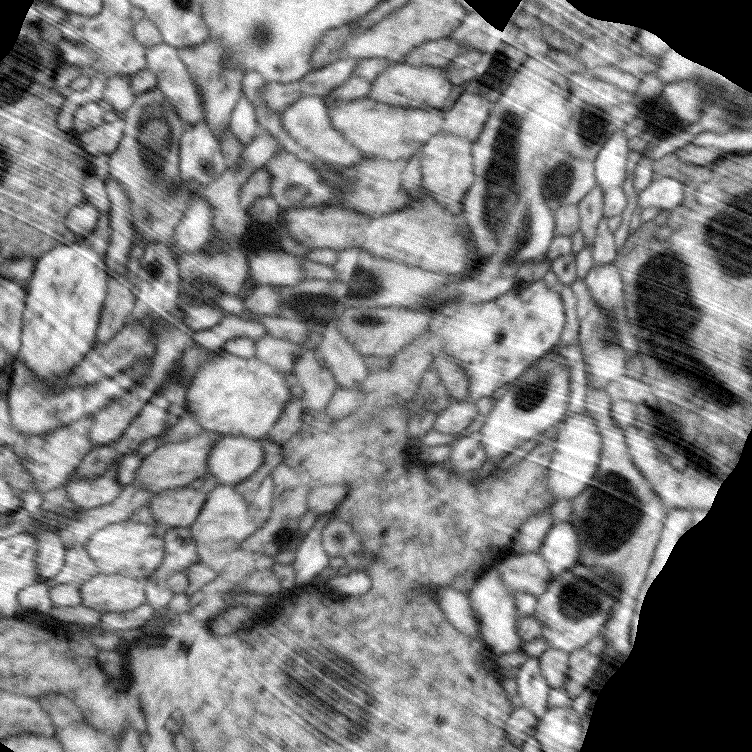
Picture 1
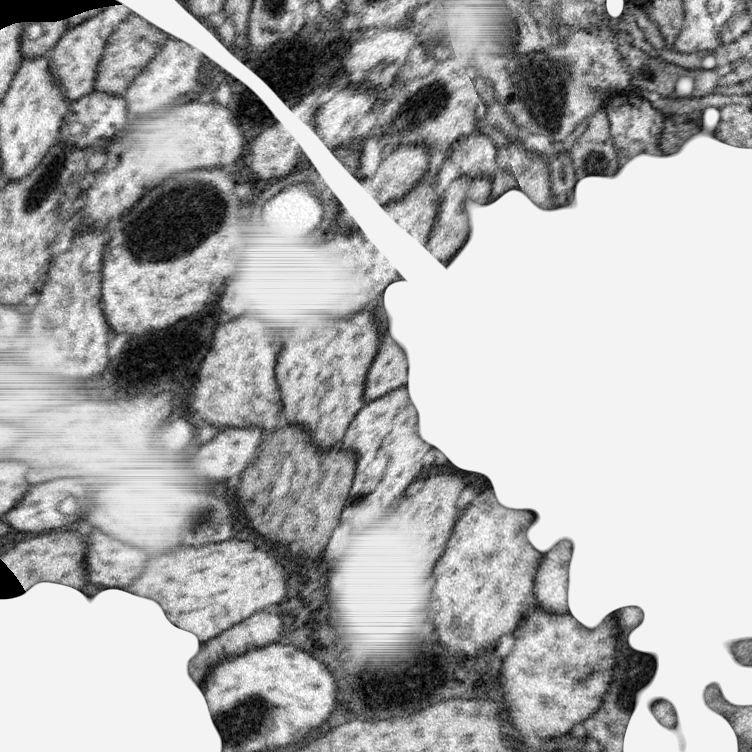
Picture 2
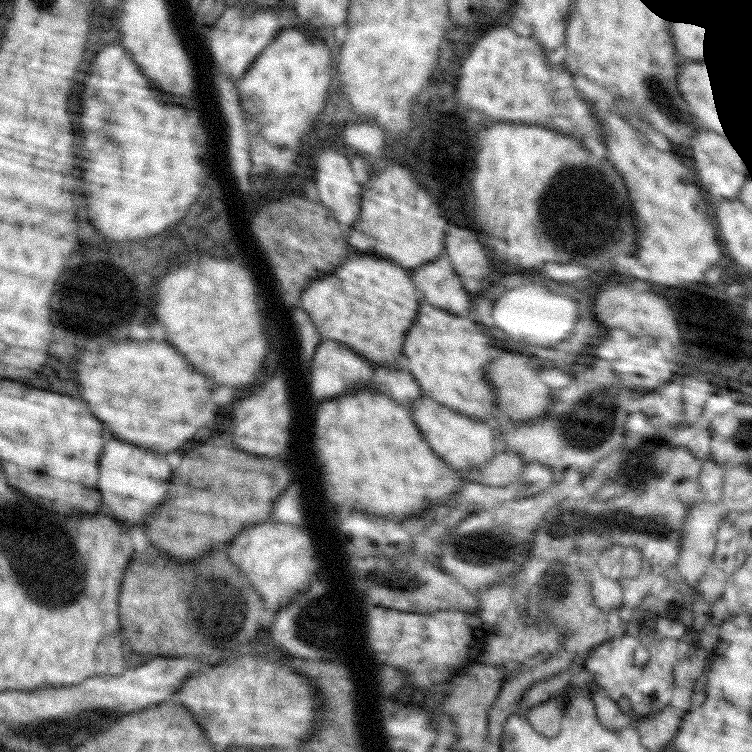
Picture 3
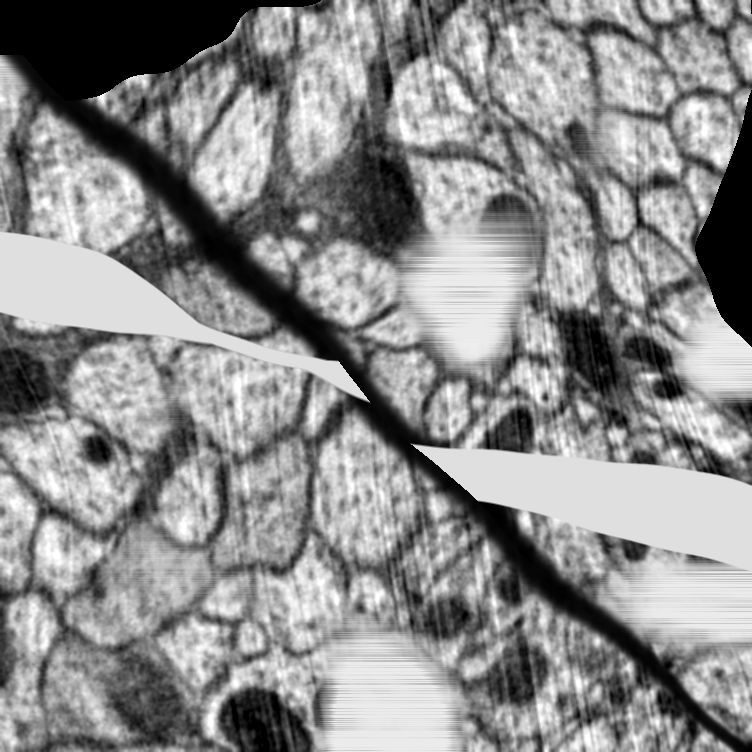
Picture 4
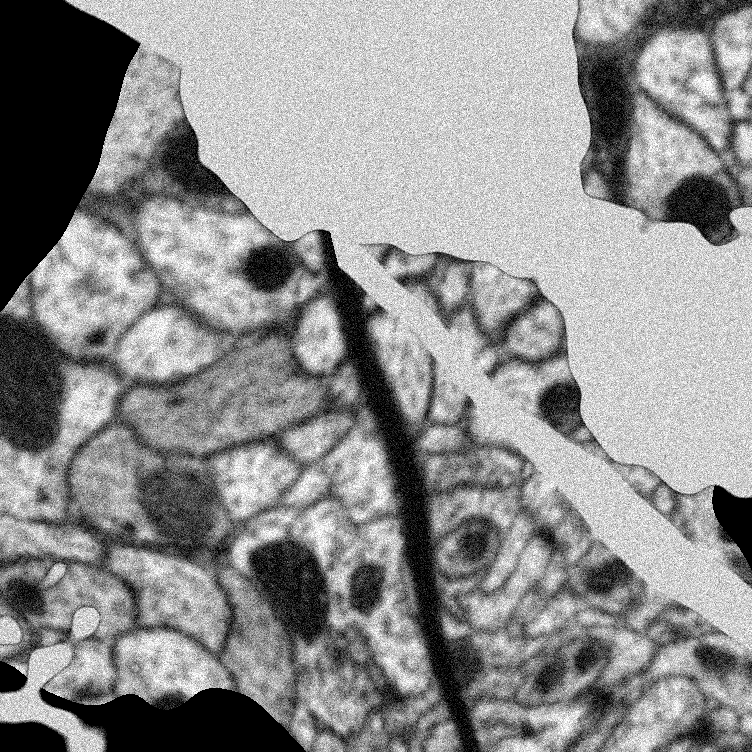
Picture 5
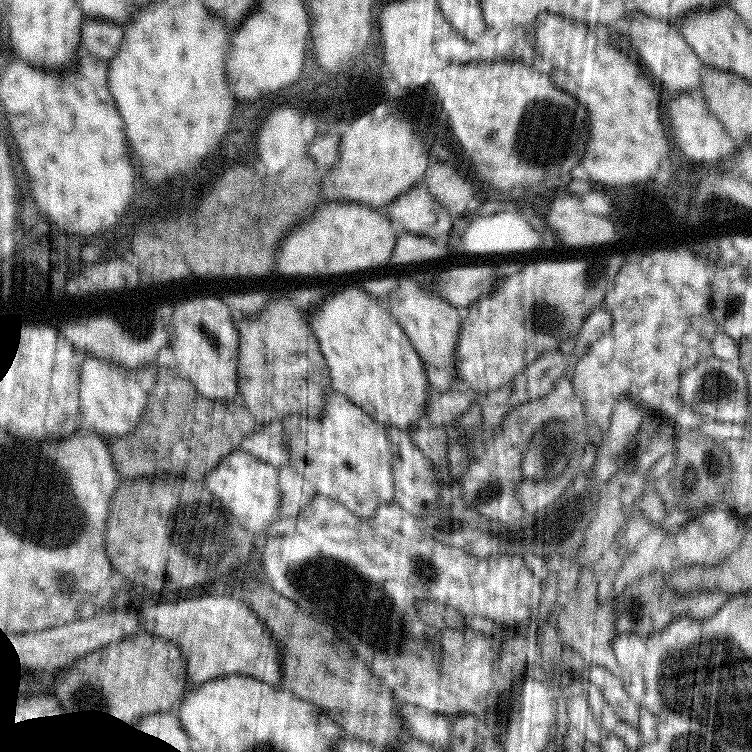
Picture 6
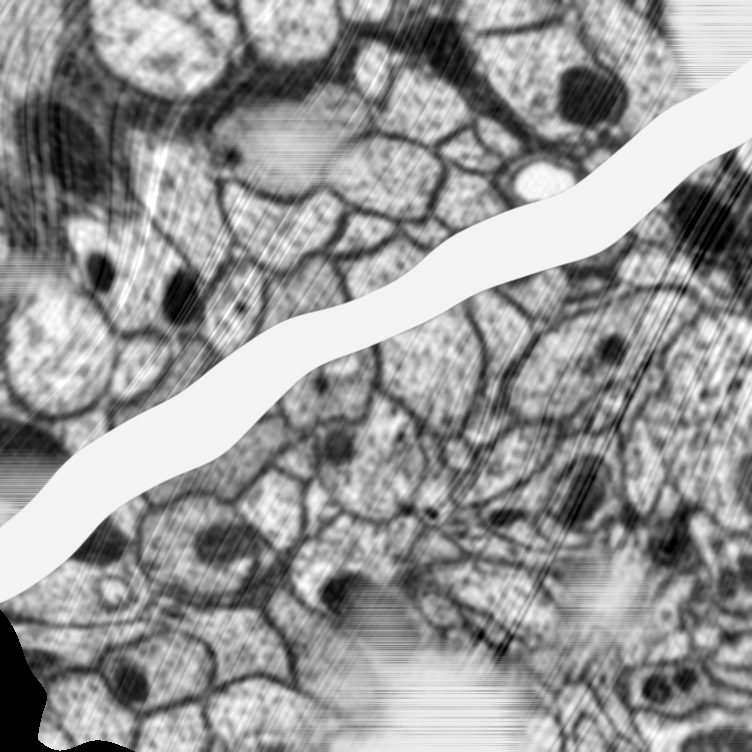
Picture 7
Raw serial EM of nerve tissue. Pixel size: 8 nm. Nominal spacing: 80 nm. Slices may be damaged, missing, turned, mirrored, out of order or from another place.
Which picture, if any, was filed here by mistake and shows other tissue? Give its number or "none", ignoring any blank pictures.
1

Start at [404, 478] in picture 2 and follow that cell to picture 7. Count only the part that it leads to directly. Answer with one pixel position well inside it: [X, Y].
[283, 236]

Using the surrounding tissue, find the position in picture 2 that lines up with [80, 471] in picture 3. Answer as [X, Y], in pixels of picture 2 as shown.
[567, 643]

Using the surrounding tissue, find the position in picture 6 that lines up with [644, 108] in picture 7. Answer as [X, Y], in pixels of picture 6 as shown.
[603, 136]

